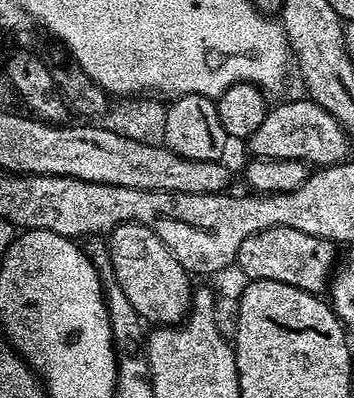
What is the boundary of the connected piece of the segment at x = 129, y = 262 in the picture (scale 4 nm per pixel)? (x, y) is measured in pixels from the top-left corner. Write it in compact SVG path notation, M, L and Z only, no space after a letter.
M135 221L117 225L108 234L108 248L116 279L143 321L161 327L185 318L192 304L191 274L153 231Z

